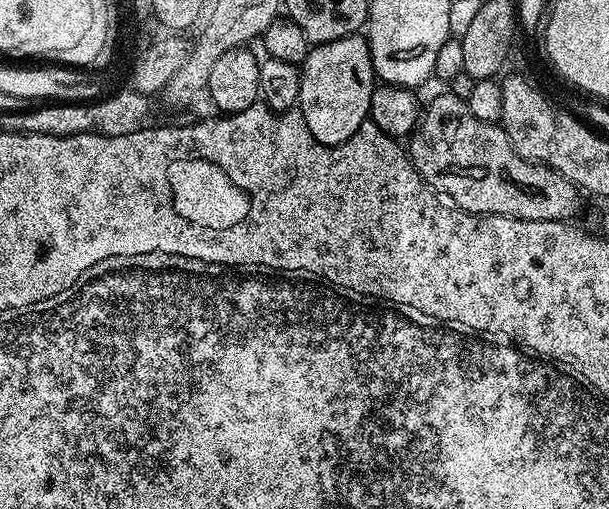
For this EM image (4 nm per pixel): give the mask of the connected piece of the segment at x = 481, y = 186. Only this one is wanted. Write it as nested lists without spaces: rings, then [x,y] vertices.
[[[444,91],[441,97],[436,97],[429,105],[423,106],[422,116],[407,138],[406,152],[408,160],[428,188],[443,195],[455,208],[466,213],[517,217],[523,221],[563,221],[572,219],[580,205],[581,194],[572,182],[548,165],[527,161],[518,155],[499,124],[474,119],[474,115],[468,113],[467,100],[454,96],[450,91]]]

